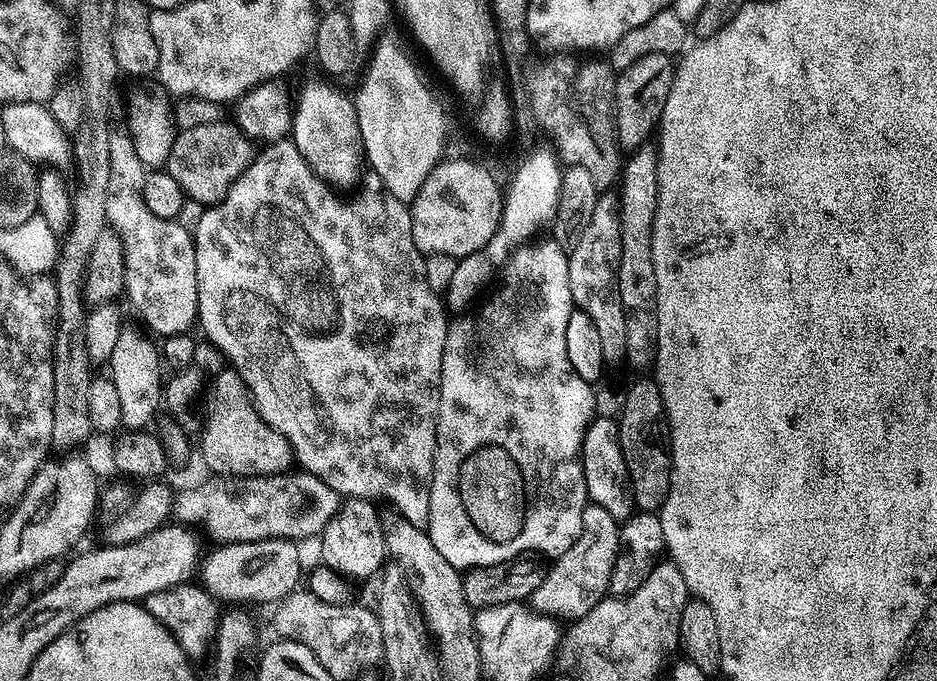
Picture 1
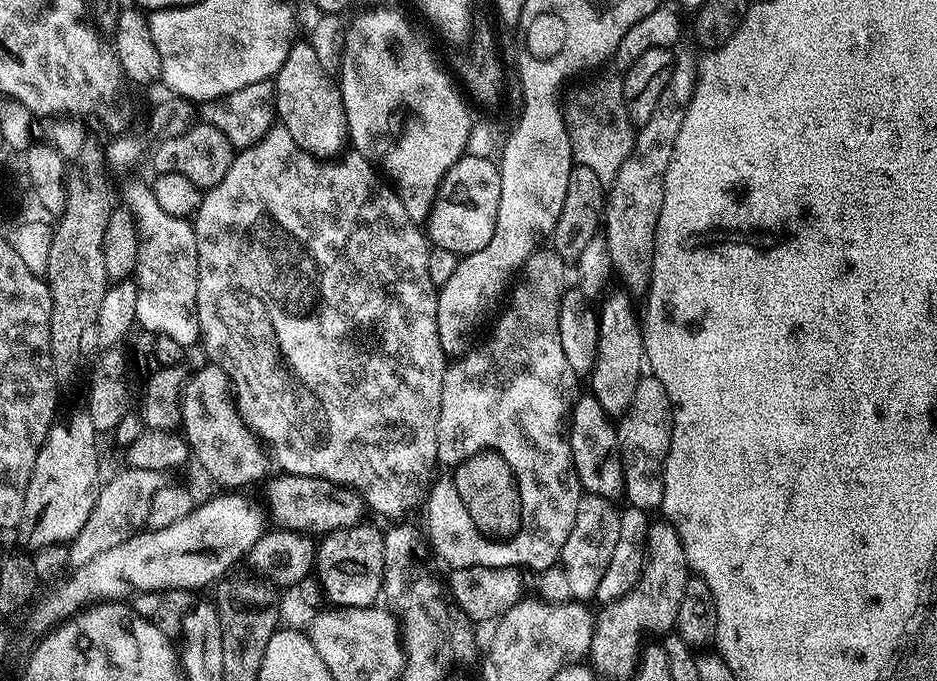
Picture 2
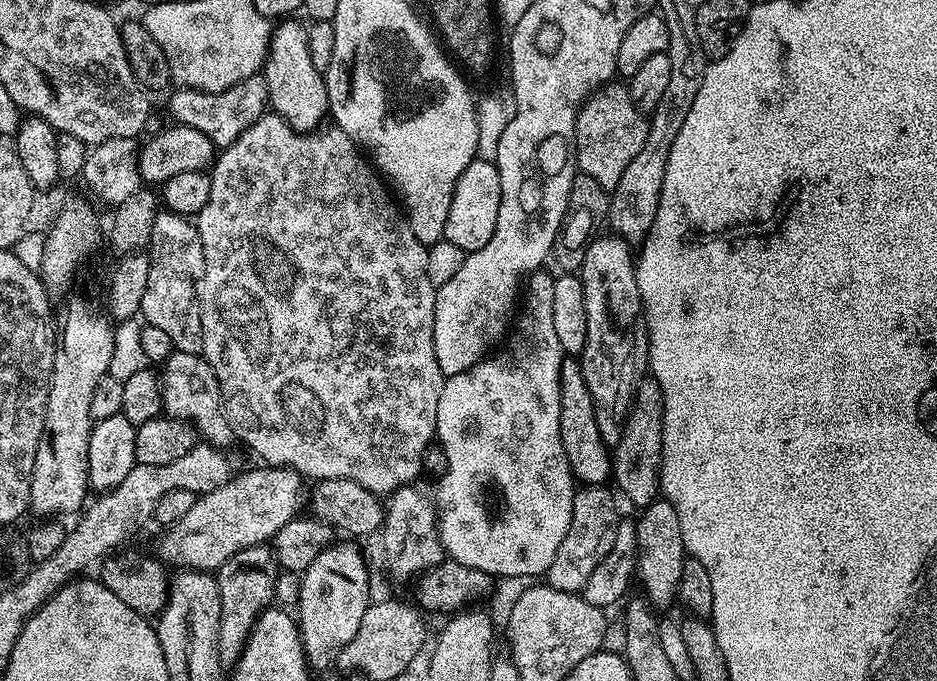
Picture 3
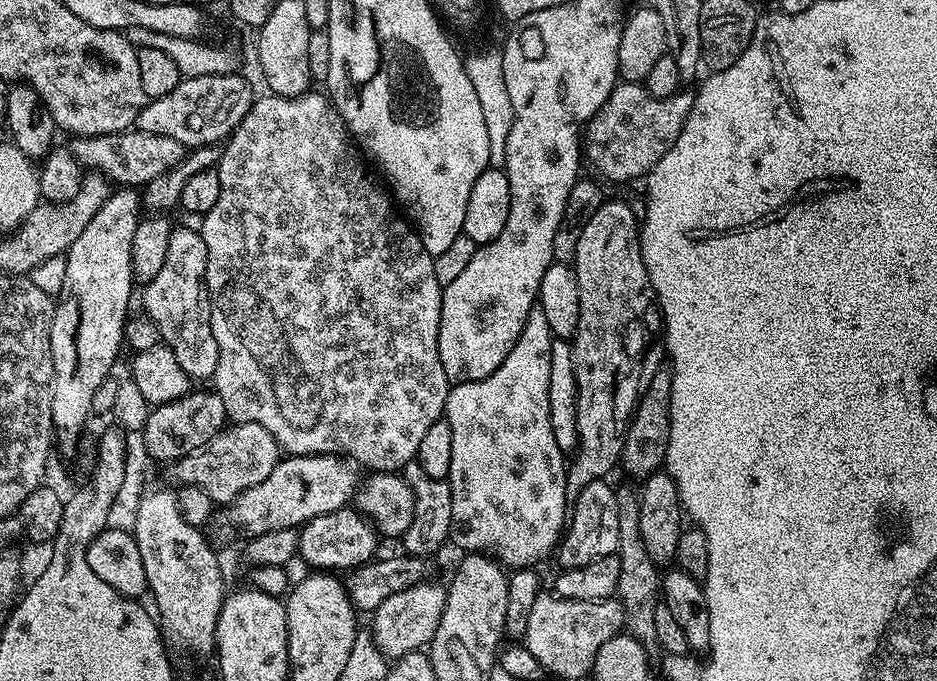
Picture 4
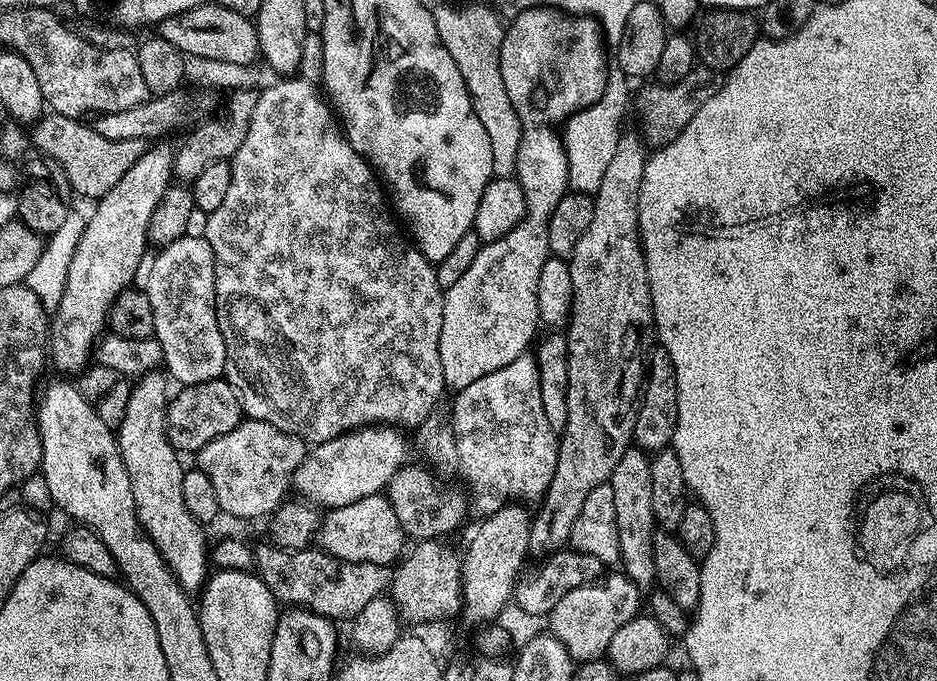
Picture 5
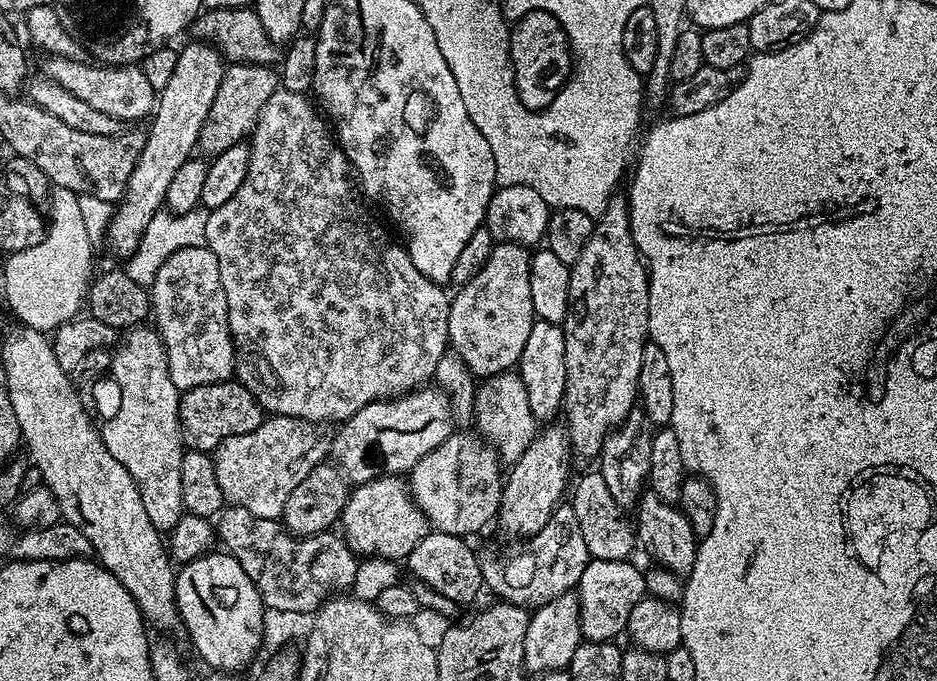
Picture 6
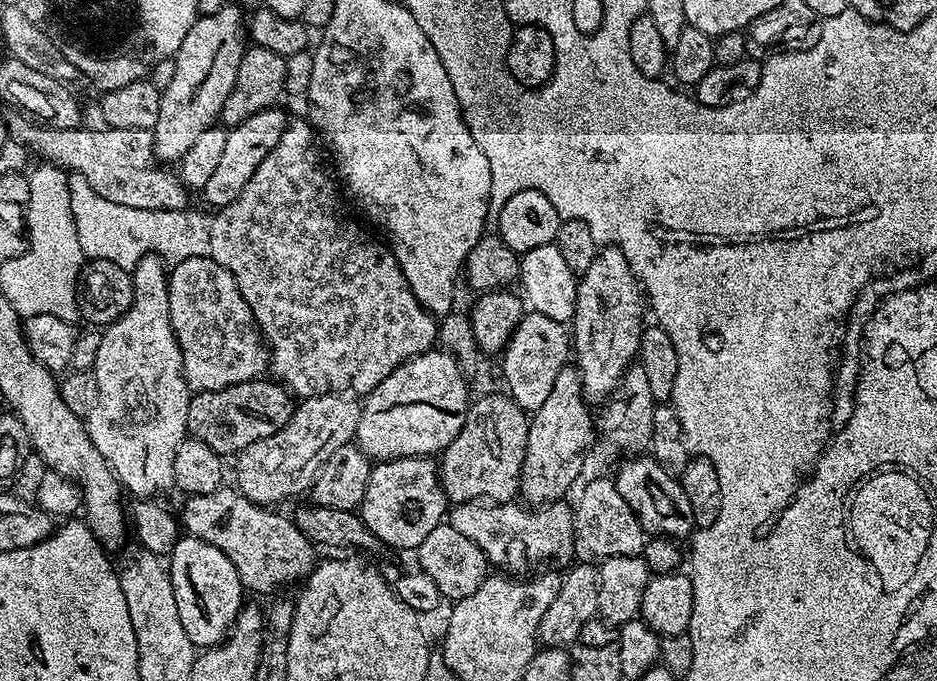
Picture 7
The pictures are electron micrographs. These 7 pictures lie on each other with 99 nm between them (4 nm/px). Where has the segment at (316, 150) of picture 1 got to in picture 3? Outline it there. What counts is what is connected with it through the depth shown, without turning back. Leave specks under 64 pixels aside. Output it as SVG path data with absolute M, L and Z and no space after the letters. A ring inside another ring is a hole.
M284 18L272 29L272 41L268 47L268 58L264 62L262 75L268 87L268 103L275 115L282 117L295 132L315 132L325 123L328 111L328 91L324 81L324 73L314 66L310 59L310 42L308 41L307 27L294 20L296 18Z

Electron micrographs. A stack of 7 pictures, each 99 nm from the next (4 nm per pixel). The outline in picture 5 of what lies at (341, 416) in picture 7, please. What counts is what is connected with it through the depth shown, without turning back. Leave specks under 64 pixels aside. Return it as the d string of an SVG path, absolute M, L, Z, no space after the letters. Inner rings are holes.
M244 418L230 430L230 434L222 434L222 438L214 438L214 442L202 446L195 453L194 464L206 478L210 478L225 517L252 520L255 516L271 517L284 503L290 492L292 476L298 466L302 466L309 451L309 445L300 437L284 432L271 422Z

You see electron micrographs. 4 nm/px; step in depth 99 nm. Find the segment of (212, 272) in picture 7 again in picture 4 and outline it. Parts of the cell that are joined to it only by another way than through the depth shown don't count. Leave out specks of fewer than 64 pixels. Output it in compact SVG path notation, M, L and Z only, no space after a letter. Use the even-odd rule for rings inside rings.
M187 226L177 227L170 234L170 250L166 250L166 262L154 278L143 285L143 311L158 326L162 343L174 350L178 366L186 370L193 382L211 381L218 366L218 342L214 342L214 330L210 322L208 289L204 286L208 247L199 231Z

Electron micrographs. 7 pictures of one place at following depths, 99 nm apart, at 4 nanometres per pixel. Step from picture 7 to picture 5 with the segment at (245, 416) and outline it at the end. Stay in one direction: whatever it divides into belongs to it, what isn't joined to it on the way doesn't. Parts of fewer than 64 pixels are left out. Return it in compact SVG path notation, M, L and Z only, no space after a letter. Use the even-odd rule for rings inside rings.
M221 378L210 382L186 384L168 401L168 416L164 425L168 431L168 441L177 453L195 454L202 446L214 442L214 438L222 438L222 434L230 434L234 426L238 426L244 416L244 408L236 391Z

